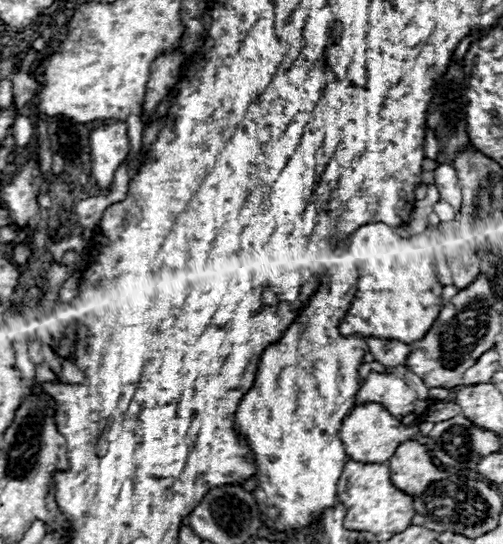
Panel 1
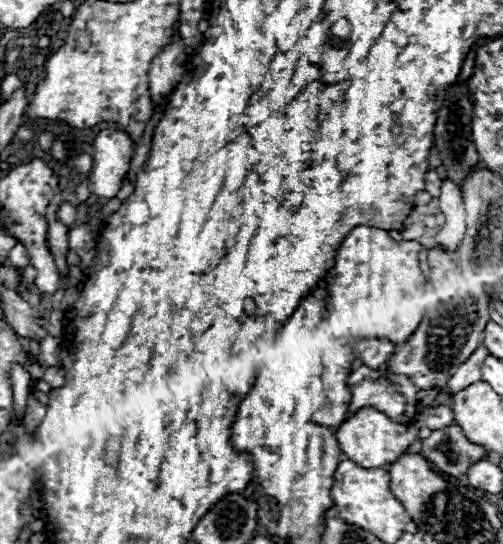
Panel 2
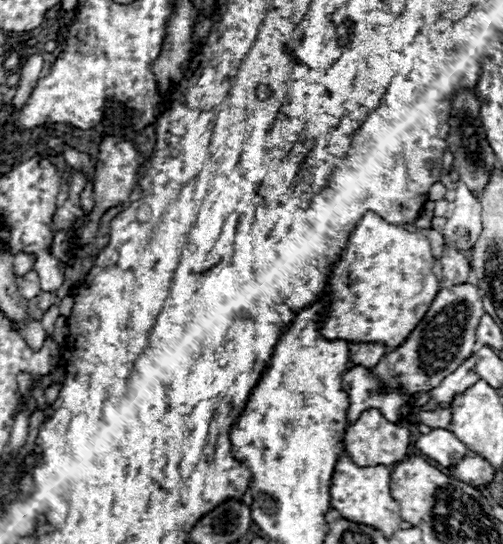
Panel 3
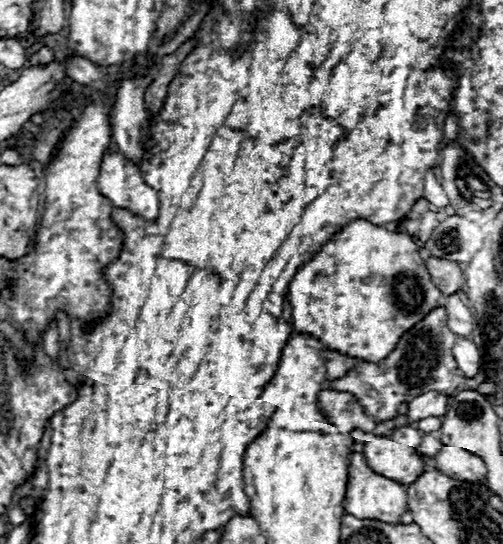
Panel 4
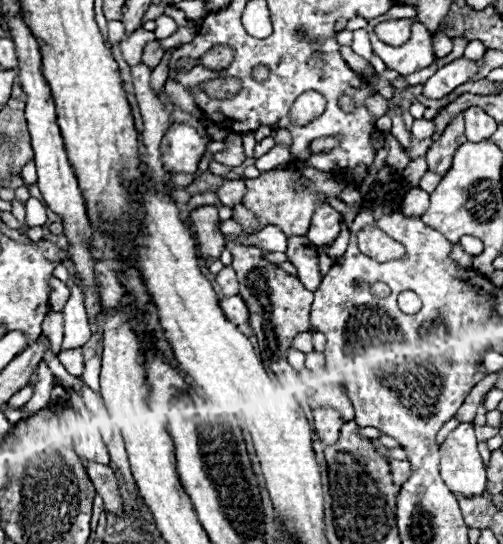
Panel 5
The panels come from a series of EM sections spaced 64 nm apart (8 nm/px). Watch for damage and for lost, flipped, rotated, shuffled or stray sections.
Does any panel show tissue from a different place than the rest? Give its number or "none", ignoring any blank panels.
5

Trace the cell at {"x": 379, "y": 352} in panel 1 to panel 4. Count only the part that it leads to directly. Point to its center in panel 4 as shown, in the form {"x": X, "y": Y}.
{"x": 337, "y": 364}

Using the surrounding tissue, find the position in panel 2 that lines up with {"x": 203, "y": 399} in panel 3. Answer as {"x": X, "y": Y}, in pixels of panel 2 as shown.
{"x": 206, "y": 400}

